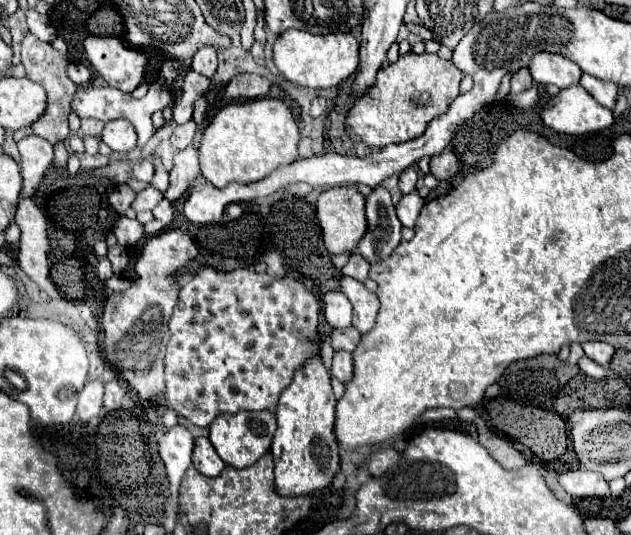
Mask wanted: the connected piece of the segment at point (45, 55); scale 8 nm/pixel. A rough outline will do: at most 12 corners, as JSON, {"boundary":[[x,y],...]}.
{"boundary":[[35,35],[21,43],[27,79],[43,85],[47,109],[33,133],[63,141],[75,83],[67,57]]}

